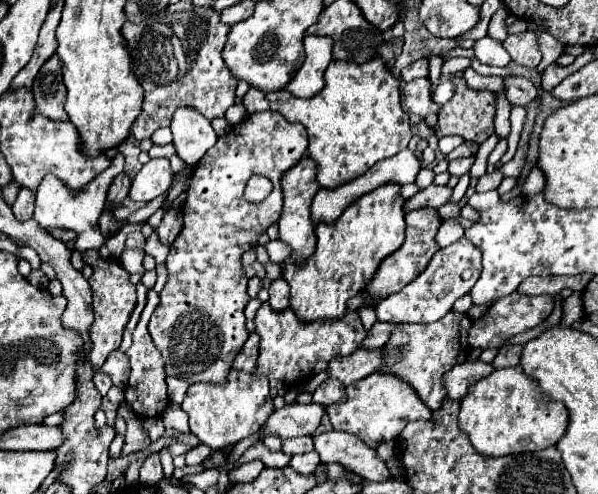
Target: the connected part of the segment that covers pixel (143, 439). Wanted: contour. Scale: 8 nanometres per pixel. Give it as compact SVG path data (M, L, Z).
M134 416L128 422L128 432L126 432L126 440L124 440L124 448L122 448L122 456L130 456L134 452L146 450L150 446L150 438L142 428L142 418Z

